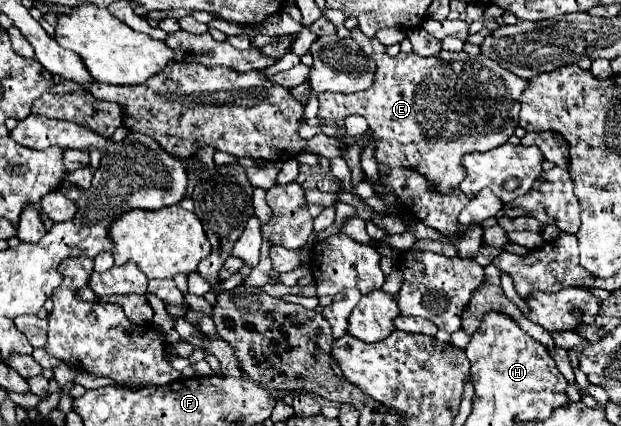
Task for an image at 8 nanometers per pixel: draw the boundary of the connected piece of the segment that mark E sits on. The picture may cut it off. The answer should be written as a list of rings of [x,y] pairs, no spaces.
[[[354,27],[350,35],[376,61],[376,81],[360,93],[318,93],[318,117],[334,125],[342,125],[348,115],[366,117],[370,125],[368,137],[378,141],[378,163],[414,167],[428,177],[436,191],[450,193],[464,179],[460,159],[466,153],[490,151],[506,143],[518,127],[514,103],[518,103],[528,81],[502,69],[498,63],[464,51],[440,51],[432,57],[420,57],[416,53],[390,57],[384,45],[376,37],[366,37],[360,27]]]

